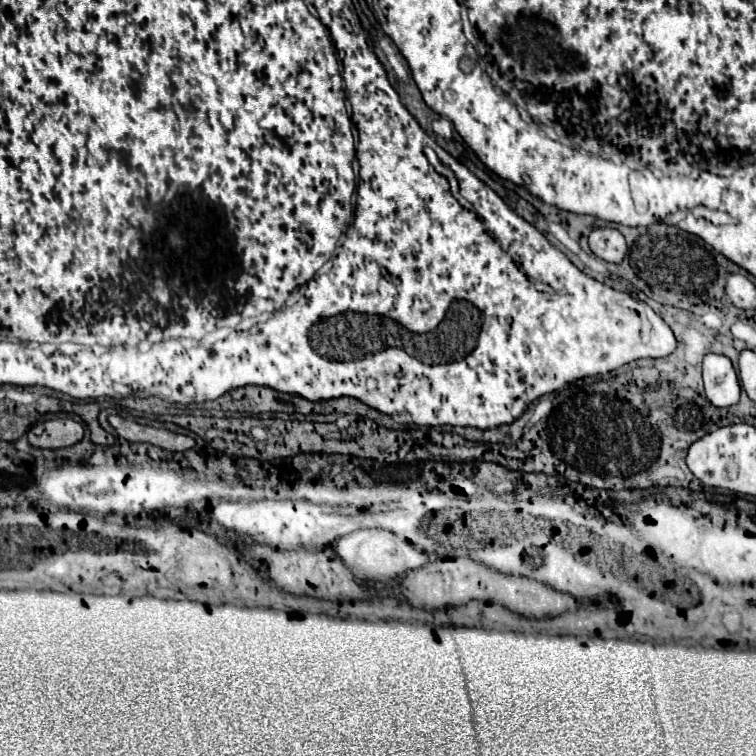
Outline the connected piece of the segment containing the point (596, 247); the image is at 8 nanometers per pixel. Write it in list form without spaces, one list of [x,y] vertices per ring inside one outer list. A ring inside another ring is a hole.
[[[594,229],[588,241],[590,241],[592,253],[610,263],[620,263],[628,253],[626,241],[622,233],[616,229]]]

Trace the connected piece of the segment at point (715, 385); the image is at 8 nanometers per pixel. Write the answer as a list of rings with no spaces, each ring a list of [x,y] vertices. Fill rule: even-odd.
[[[708,353],[704,359],[704,389],[716,407],[730,407],[740,399],[740,383],[726,355]]]

